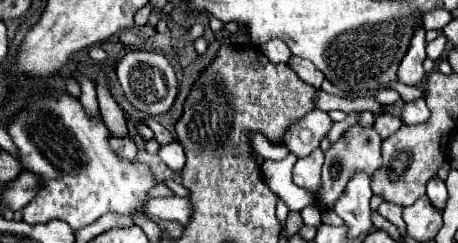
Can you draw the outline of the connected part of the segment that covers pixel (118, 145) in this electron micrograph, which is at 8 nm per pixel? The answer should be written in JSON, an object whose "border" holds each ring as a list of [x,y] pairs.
{"border":[[[124,136],[124,138],[112,138],[110,140],[112,148],[127,160],[133,160],[137,155],[137,145],[134,144],[134,140],[130,136]]]}

